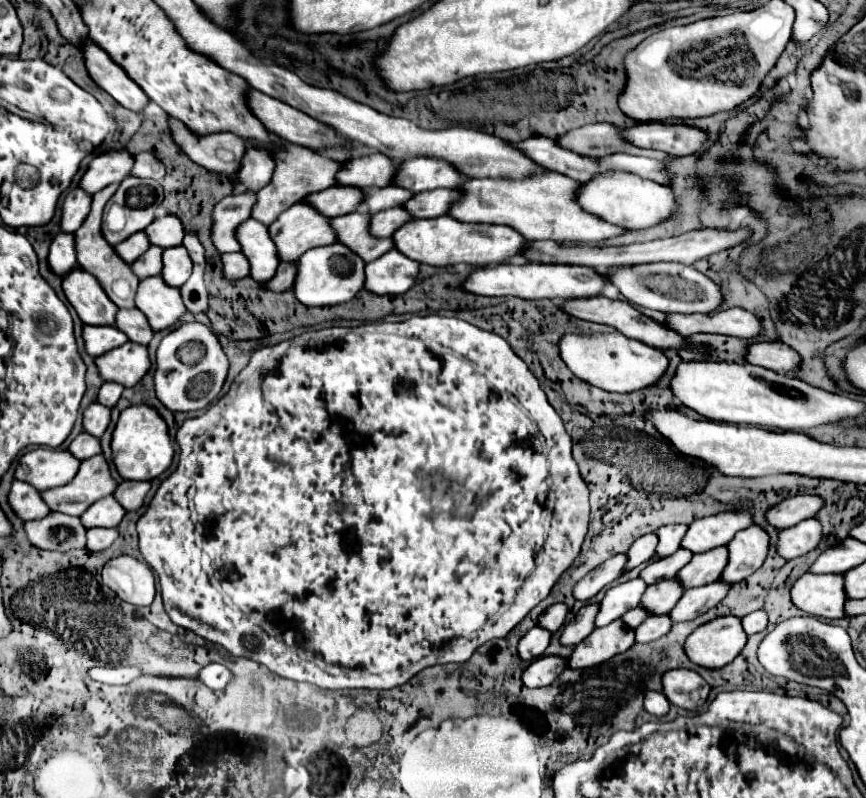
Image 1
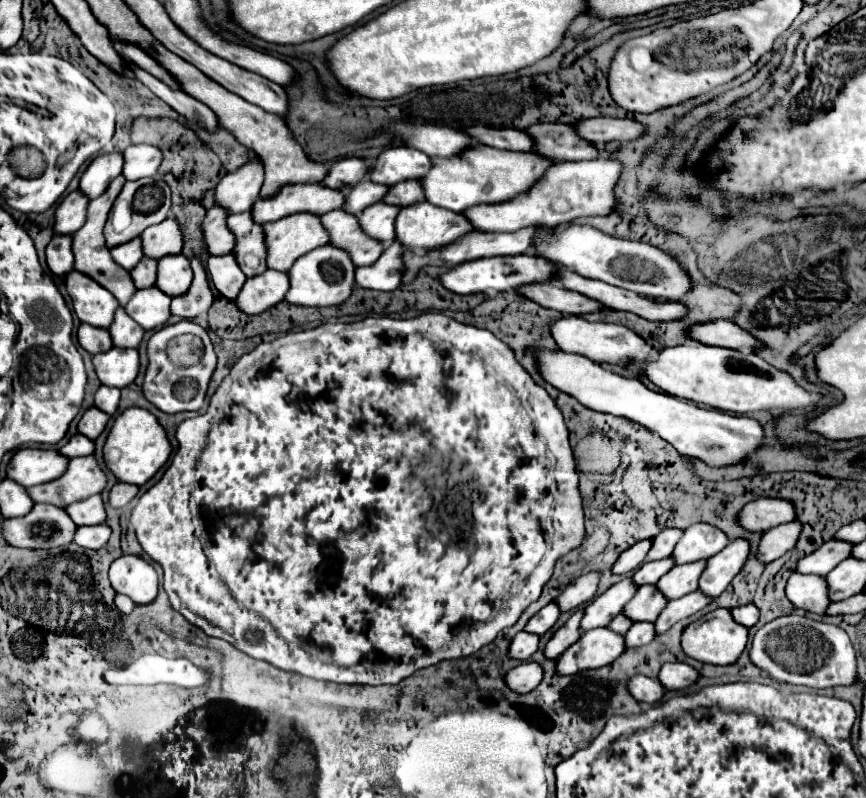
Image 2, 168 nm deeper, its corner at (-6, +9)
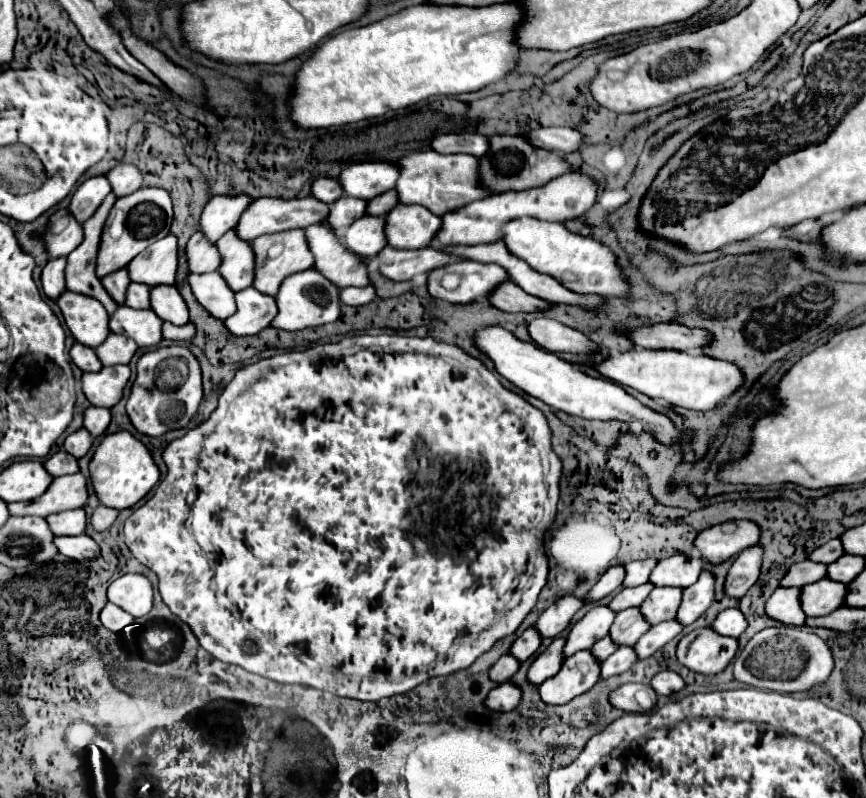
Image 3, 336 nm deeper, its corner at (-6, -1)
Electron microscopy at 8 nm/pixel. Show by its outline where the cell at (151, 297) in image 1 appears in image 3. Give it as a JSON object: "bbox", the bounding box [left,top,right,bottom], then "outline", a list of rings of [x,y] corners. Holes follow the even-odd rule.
{"bbox":[110,306,162,348],"outline":[[[118,306],[118,310],[110,316],[110,332],[132,338],[140,348],[152,348],[162,340],[162,322],[152,310]]]}

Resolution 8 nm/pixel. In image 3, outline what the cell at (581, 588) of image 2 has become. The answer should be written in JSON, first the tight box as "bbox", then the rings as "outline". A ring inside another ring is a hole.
{"bbox":[534,596,584,638],"outline":[[[564,596],[560,600],[556,600],[548,610],[544,610],[540,614],[540,618],[536,620],[534,628],[538,630],[540,638],[556,638],[570,622],[570,618],[584,606],[584,602],[580,598],[574,596]]]}

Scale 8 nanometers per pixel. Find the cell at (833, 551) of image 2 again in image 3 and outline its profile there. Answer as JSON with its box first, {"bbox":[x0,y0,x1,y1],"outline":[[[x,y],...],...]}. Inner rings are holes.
{"bbox":[780,560,826,588],"outline":[[[804,560],[804,562],[798,562],[792,568],[788,568],[788,574],[780,580],[780,586],[802,588],[806,584],[812,584],[812,582],[822,580],[824,574],[826,574],[826,566],[820,566],[818,562]]]}

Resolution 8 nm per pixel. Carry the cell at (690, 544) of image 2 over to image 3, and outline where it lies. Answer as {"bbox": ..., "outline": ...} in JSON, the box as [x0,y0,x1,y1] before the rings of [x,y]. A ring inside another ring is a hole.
{"bbox":[648,554,704,588],"outline":[[[676,554],[672,558],[660,560],[656,564],[656,568],[652,570],[648,582],[652,586],[676,586],[676,588],[686,588],[692,586],[700,572],[702,572],[704,562],[700,562],[700,558],[696,560],[688,560],[682,554]]]}

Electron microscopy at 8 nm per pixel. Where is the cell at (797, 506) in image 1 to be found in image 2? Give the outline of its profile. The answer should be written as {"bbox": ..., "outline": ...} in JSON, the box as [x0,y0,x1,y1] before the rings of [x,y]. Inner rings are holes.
{"bbox":[740,498,796,532],"outline":[[[758,498],[744,506],[740,512],[740,524],[754,532],[770,530],[778,524],[792,522],[796,518],[796,506],[784,498]]]}

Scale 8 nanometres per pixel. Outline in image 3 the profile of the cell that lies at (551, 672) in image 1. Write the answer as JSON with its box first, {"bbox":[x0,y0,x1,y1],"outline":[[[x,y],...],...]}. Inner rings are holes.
{"bbox":[484,682,520,712],"outline":[[[506,682],[490,690],[490,694],[484,700],[484,706],[492,712],[508,712],[512,710],[512,706],[516,706],[516,702],[520,702],[520,690]]]}

